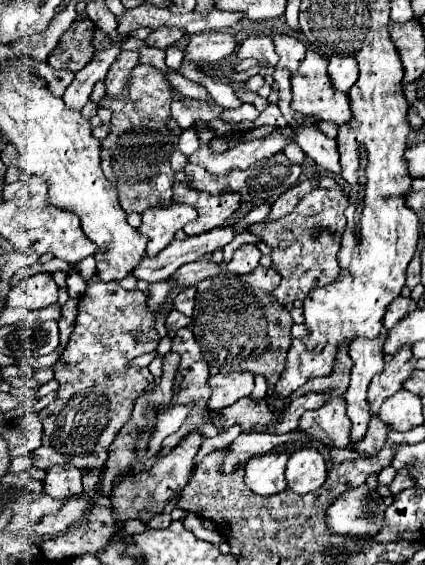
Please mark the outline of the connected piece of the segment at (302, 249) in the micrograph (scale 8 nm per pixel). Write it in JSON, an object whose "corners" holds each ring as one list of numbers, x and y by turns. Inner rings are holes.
{"corners":[[318,188,310,194,306,194,298,202,298,206,290,214,282,216,280,220,256,222,256,224,248,226,250,234,258,236,260,242,264,242,266,246,272,248,272,268,282,276,282,282,278,284,278,288,272,294,280,304,292,304,294,300,304,300,310,294,310,290,320,288,320,286,328,286,340,278,342,268,338,262,338,252,340,252,340,236,346,230,346,216,344,216,346,208,348,208,346,192]]}

